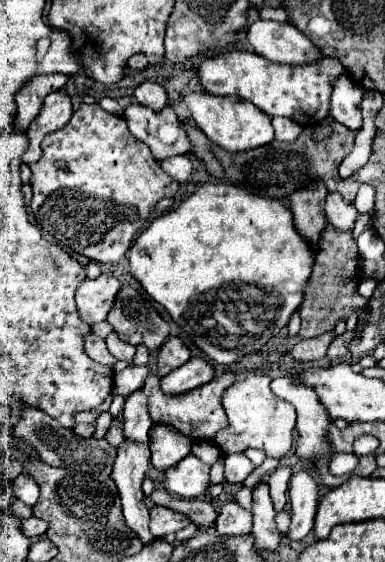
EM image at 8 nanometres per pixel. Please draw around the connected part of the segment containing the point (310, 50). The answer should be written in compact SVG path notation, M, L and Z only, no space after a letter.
M256 21L248 27L248 43L252 49L274 63L304 65L322 59L322 53L290 23Z

